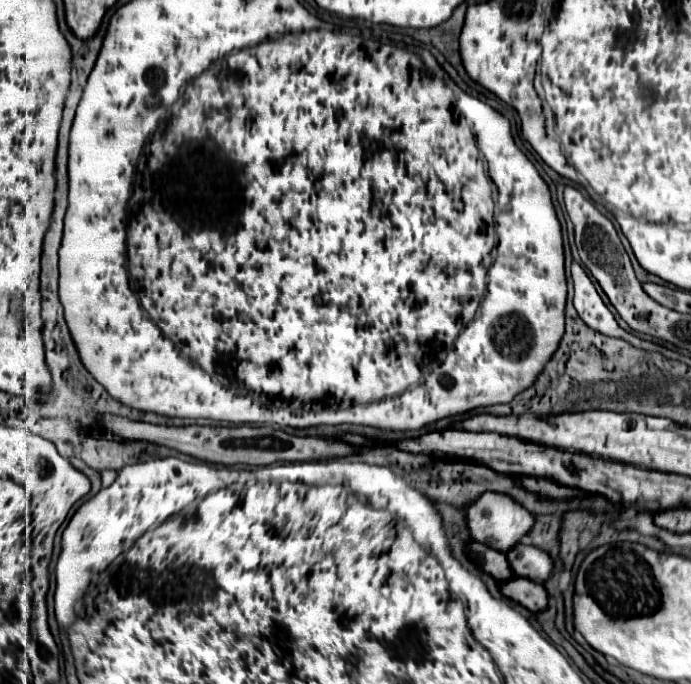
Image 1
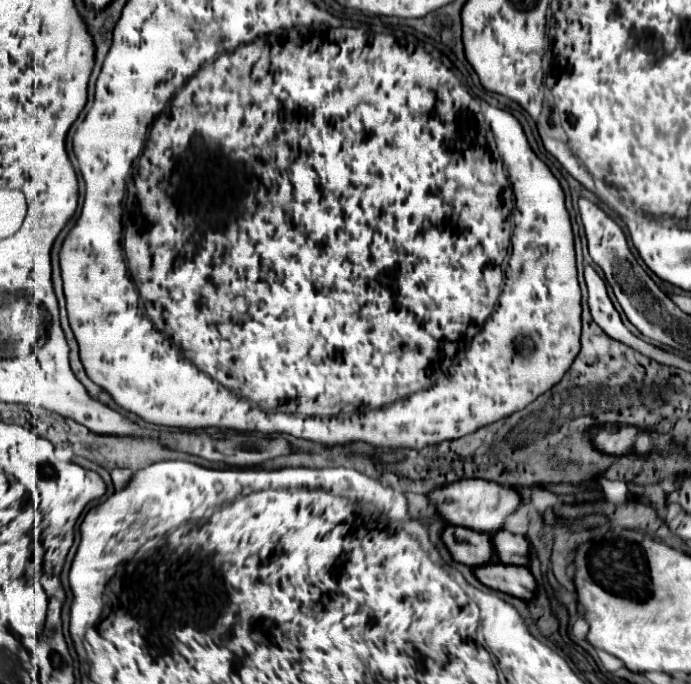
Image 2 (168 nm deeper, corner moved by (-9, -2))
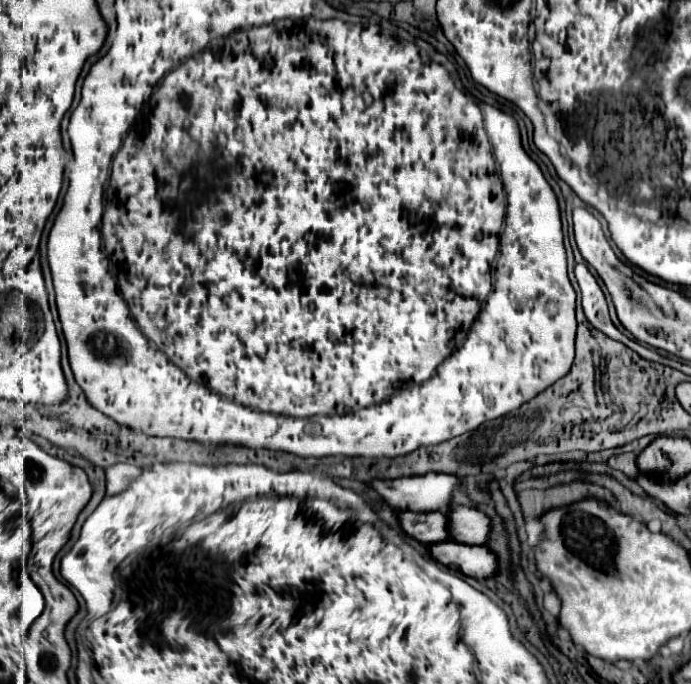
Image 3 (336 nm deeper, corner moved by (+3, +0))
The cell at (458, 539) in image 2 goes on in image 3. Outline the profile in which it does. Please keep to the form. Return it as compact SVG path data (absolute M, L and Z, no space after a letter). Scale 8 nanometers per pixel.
M400 512L400 524L404 532L416 538L422 544L436 544L446 542L448 538L448 516L440 512Z

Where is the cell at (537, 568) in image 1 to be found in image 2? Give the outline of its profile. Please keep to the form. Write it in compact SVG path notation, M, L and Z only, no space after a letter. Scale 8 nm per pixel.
M500 528L490 536L494 554L504 564L528 566L528 542L524 536L512 534L506 528Z

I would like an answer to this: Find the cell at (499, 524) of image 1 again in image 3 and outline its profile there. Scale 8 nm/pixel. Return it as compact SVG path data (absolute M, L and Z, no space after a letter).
M424 474L396 480L374 480L372 488L394 508L412 512L448 512L454 504L458 478L450 474Z

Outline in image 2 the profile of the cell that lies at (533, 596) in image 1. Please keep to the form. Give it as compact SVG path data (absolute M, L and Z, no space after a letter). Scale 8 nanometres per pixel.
M488 562L474 568L474 576L488 588L512 594L522 600L530 600L536 590L534 576L526 566L502 564L502 562Z

